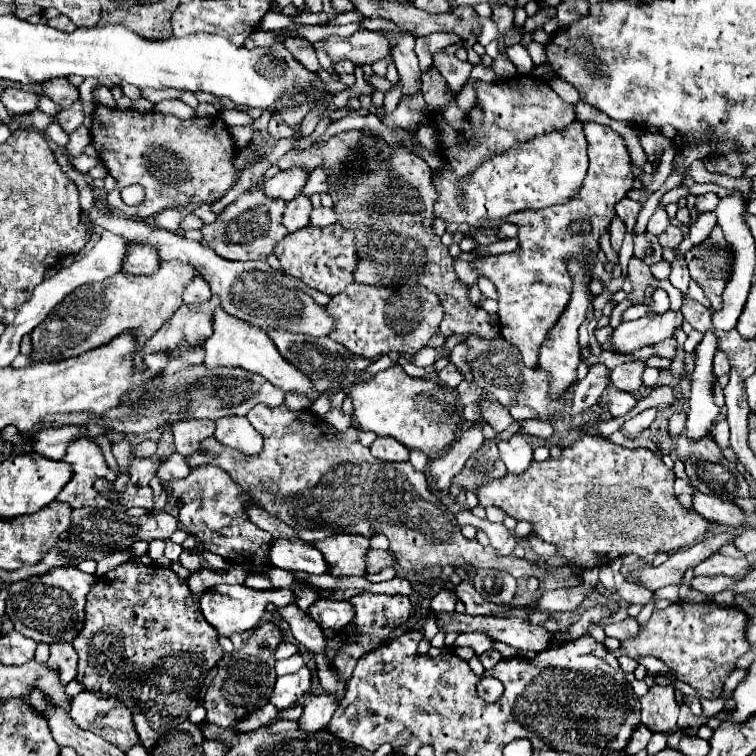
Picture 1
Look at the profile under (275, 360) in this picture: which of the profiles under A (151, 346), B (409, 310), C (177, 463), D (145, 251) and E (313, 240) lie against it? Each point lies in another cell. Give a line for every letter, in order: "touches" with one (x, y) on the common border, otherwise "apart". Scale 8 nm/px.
A: touches (212, 322)
B: touches (380, 356)
C: apart
D: apart
E: apart

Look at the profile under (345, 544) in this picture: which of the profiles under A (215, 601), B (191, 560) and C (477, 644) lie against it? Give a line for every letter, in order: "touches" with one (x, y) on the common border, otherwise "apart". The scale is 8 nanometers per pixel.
A: apart
B: apart
C: apart

